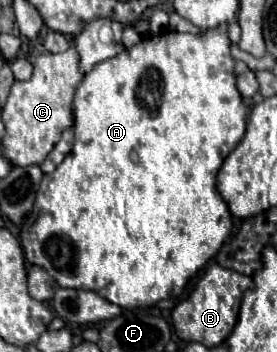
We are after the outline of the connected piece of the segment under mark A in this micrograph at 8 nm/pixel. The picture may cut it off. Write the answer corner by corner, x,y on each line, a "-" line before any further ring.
225,27
207,31
205,35
169,31
165,35
147,37
135,47
125,49
117,57
107,59
95,65
89,73
85,73
81,85
75,91
75,101
73,101
73,115
75,115
73,149
51,175
43,177
33,211
27,217
27,221
21,225
21,235
19,235
21,247
25,259
31,265
45,269
63,289
95,291
97,295
105,297
109,303
119,305
121,309
145,309
159,303
161,299
179,297
183,293
187,281
209,261
209,257
217,253
217,249
223,245
223,241
231,231
229,207
221,199
215,185
217,185
217,173
225,157
237,147
237,143
245,135
247,109
235,87
235,71
233,71
235,61
229,55
229,45
231,41
227,37

